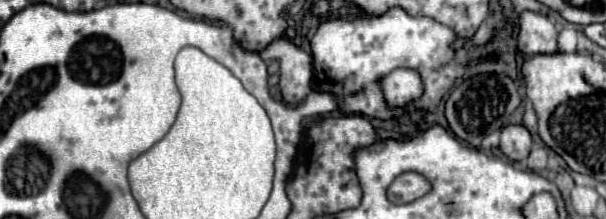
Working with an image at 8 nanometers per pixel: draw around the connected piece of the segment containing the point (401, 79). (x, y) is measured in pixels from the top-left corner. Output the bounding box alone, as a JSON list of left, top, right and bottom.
[380,68,422,108]

